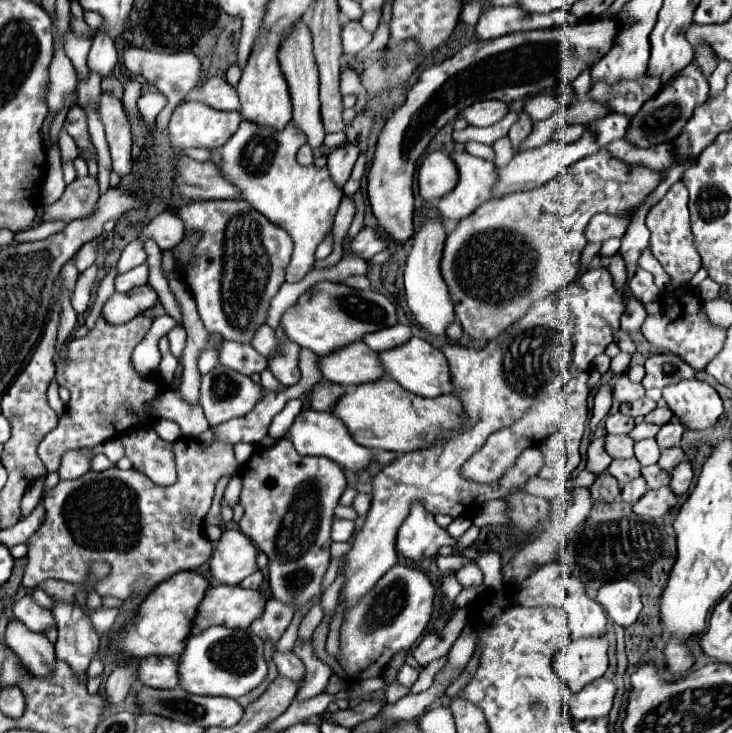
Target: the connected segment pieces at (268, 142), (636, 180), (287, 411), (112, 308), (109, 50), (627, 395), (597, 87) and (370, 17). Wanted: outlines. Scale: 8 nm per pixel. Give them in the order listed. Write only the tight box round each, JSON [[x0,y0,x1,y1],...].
[[222,120,344,282],[442,150,664,344],[268,400,302,438],[104,284,158,322],[88,32,118,78],[614,376,644,402],[588,76,662,114],[362,10,380,32]]

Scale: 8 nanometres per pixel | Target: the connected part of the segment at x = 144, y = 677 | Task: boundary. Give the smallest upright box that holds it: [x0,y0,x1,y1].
[138,658,178,690]

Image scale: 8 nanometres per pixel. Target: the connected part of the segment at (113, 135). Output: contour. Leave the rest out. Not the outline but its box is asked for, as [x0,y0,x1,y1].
[100,94,132,176]

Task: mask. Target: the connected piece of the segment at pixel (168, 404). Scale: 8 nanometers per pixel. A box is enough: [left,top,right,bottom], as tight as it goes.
[154,390,210,438]

